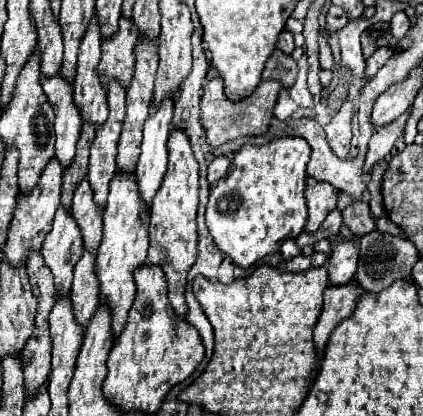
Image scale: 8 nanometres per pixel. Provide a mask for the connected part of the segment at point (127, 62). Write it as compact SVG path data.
M121 18L119 32L101 44L101 62L97 66L101 86L107 88L107 82L115 78L123 88L131 84L135 70L135 42L139 40L139 30L133 20Z

